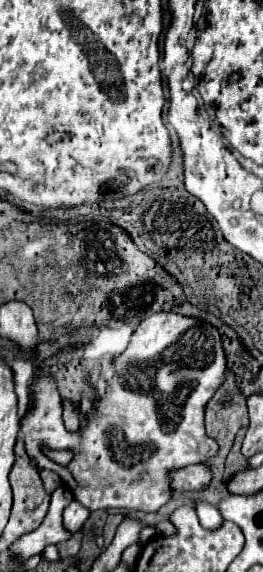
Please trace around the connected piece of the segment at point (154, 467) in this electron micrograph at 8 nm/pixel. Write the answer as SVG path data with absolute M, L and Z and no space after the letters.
M155 312L149 318L141 320L131 336L127 350L113 360L113 378L107 380L105 392L97 396L95 412L91 418L87 418L85 428L79 428L77 432L67 432L63 426L62 401L55 378L47 376L35 380L31 387L33 403L27 414L21 418L25 450L31 462L35 462L39 468L41 440L53 450L71 450L73 460L67 464L67 470L77 482L73 496L89 512L107 508L157 512L173 496L173 490L169 488L169 470L199 464L215 456L217 444L205 434L203 414L207 402L225 382L225 376L227 358L223 350L223 338L213 324L177 312Z

